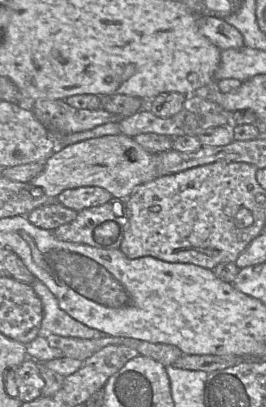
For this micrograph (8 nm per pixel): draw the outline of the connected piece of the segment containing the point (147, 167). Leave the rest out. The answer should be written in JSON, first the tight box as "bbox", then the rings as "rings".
{"bbox":[30,134,160,199],"rings":[[[124,134],[88,139],[70,144],[62,149],[56,148],[53,154],[44,162],[43,171],[30,183],[42,188],[50,198],[56,198],[62,191],[67,189],[96,186],[108,191],[113,198],[126,199],[136,187],[160,176],[157,170],[156,154],[158,153],[149,153],[134,138]]]}

